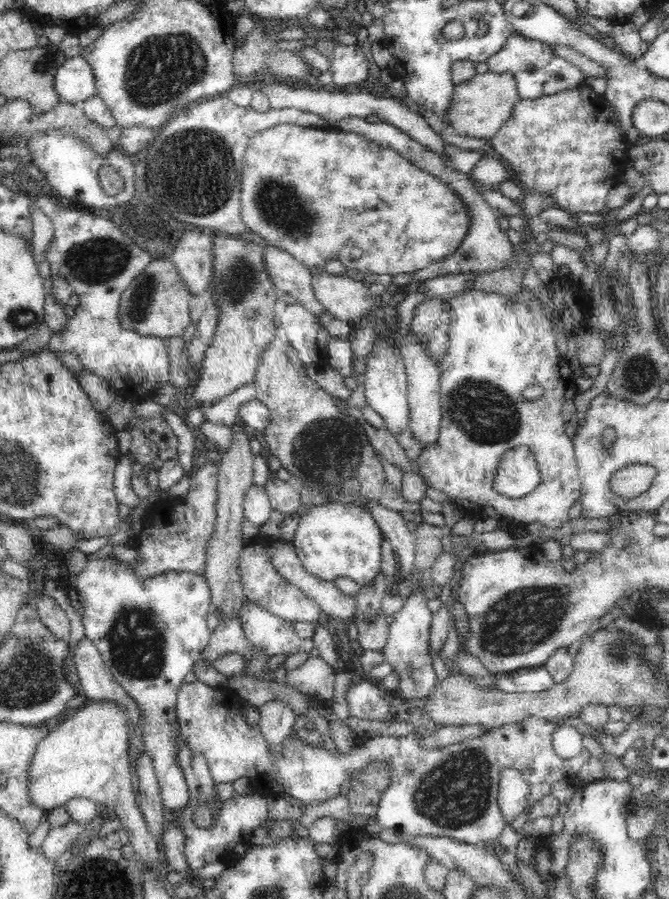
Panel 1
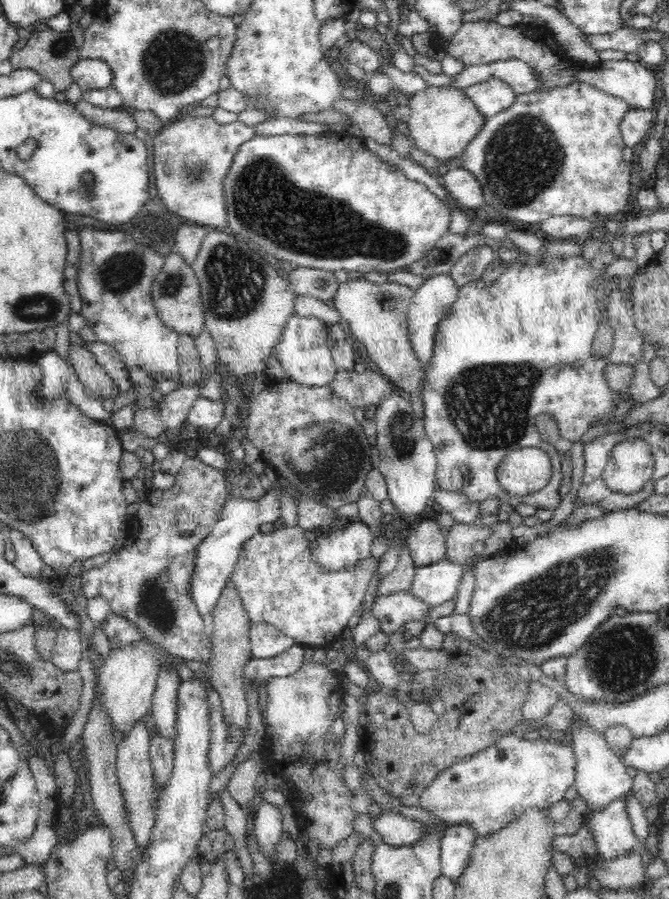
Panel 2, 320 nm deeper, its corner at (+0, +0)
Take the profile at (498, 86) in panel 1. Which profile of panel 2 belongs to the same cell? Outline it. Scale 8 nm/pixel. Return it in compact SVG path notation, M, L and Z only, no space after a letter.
M426 86L414 93L409 101L411 115L407 120L409 138L422 152L435 156L438 162L449 162L460 157L464 149L480 134L485 125L485 115L474 106L465 90L449 86Z

